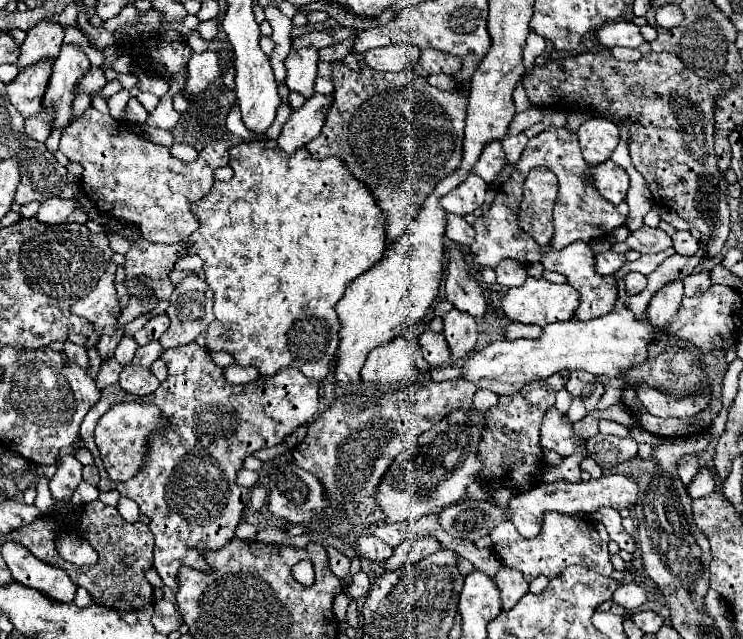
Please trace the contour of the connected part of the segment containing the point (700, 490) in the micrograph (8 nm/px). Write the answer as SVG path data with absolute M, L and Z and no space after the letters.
M709 465L699 467L699 471L697 471L697 475L693 477L693 481L687 485L687 493L689 493L689 499L691 499L691 501L701 499L701 497L713 493L715 489L717 489L715 467L709 467Z

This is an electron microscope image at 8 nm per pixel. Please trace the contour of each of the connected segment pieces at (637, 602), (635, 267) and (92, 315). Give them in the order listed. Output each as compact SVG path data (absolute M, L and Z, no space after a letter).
M639 583L621 585L621 587L617 587L617 591L613 593L611 601L613 601L615 605L625 607L627 611L635 611L635 609L639 609L639 607L647 601L647 593L645 593L645 589L643 589Z
M670 247L664 251L661 251L657 254L645 254L642 255L639 259L631 263L625 263L613 277L617 281L621 281L625 275L629 272L640 272L643 275L647 276L652 273L659 264L661 264L667 257L675 254L673 247Z
M109 263L105 275L97 281L97 287L87 297L75 301L71 307L75 315L83 315L95 325L95 329L101 329L101 339L97 343L101 359L111 357L117 343L123 337L123 331L117 331L115 327L121 309L113 281L115 281L115 263Z

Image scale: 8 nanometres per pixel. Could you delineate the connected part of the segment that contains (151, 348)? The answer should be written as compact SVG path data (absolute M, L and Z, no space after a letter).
M153 341L149 345L143 345L135 351L135 357L133 357L133 365L141 365L141 367L151 367L151 363L159 357L159 353L163 351L163 347L159 345L159 341Z

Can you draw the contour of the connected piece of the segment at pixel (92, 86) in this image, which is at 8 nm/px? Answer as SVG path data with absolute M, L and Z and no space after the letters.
M91 67L85 77L81 79L81 83L77 85L77 93L87 93L87 95L95 95L103 85L107 83L105 79L105 73L99 69L99 67Z

